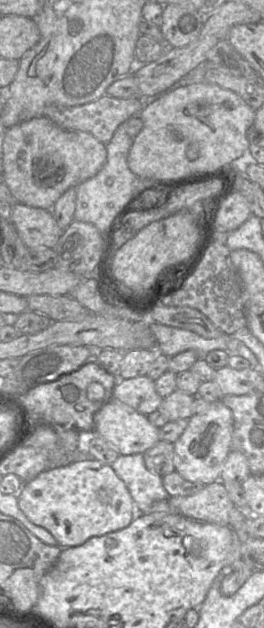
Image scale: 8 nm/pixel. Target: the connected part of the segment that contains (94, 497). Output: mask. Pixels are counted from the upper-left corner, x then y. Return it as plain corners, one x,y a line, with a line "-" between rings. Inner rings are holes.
91,457
42,472
24,483
17,497
26,517
48,530
61,548
80,546
92,537
124,529
137,515
124,482
110,465

